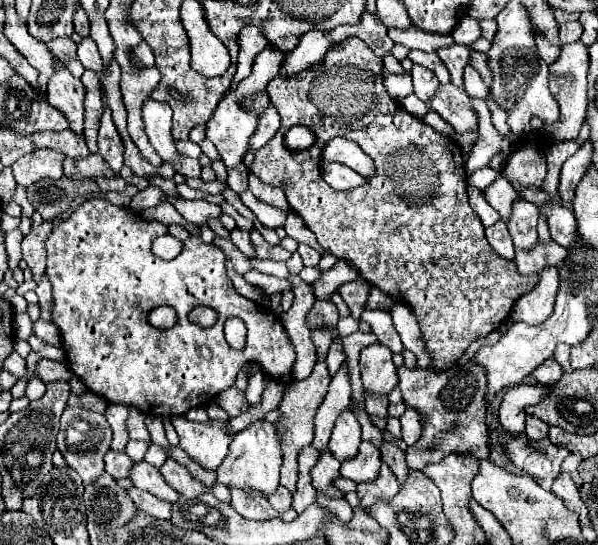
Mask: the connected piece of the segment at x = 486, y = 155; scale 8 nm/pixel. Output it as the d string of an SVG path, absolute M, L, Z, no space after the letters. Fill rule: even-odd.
M473 99L473 107L477 111L477 117L479 117L479 141L473 145L473 151L469 155L469 161L467 161L467 173L471 175L473 171L481 169L481 167L487 167L489 159L495 155L495 153L513 153L513 149L517 149L519 145L519 139L513 137L511 133L509 135L501 135L493 123L491 123L491 111L487 107L485 101L481 99Z

